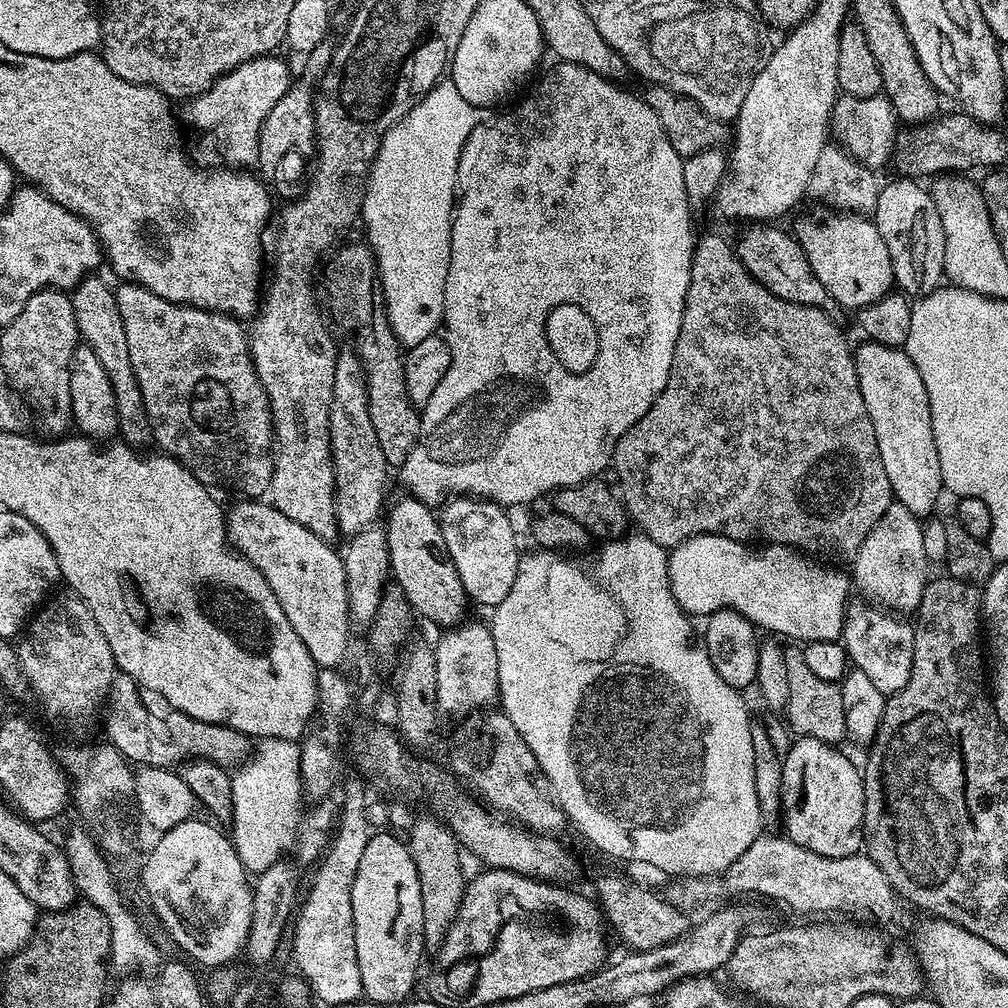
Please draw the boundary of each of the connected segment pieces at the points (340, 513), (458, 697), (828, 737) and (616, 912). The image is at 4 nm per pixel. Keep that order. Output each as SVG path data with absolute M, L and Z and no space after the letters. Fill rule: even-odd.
M337 351L334 366L334 398L330 402L330 446L332 447L332 465L335 470L335 518L337 531L345 536L353 536L375 523L378 514L383 511L386 478L390 466L386 462L386 454L382 454L382 446L378 446L378 434L374 434L374 422L370 422L370 406L368 405L368 379L364 376L364 367L355 351Z
M460 622L449 627L434 644L436 653L436 706L441 713L488 710L497 703L500 695L498 686L498 650L494 650L491 627L484 624Z
M785 647L784 657L790 681L790 698L784 707L789 729L797 737L809 736L818 738L827 744L839 745L840 739L843 741L846 736L846 718L842 710L839 683L826 678L818 678L818 674L814 674L814 670L810 670L810 666L806 666L806 658L799 647Z
M608 872L596 880L596 892L602 915L612 928L625 940L629 949L637 952L654 950L663 944L669 944L688 933L689 913L679 912L672 903L665 900L659 891L651 892L640 884L635 884L628 876L619 876ZM600 895L600 896L599 896Z

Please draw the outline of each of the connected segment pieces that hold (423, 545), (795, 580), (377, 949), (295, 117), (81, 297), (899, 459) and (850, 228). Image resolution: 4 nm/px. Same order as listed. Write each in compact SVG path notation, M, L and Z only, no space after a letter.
M404 494L401 497L386 512L391 579L402 586L402 594L406 594L417 617L425 616L432 624L444 624L440 626L455 625L465 619L464 611L470 607L470 599L447 552L437 513L412 496Z
M707 532L686 538L677 548L668 552L668 581L678 606L682 606L689 617L707 618L723 608L733 608L757 629L764 631L765 628L768 632L789 636L792 642L840 640L844 630L844 612L850 603L850 580L838 569L827 568L819 562L824 563L786 544L757 546L752 542Z
M380 830L366 842L366 850L354 874L352 905L362 993L376 1004L398 1006L413 995L420 955L426 952L422 930L422 886L418 886L414 858L401 837L399 840L388 830Z
M318 44L313 50L305 53L304 66L289 88L274 104L270 114L263 120L259 130L259 158L257 167L260 168L261 177L271 189L275 190L284 200L297 198L302 191L302 183L305 181L308 161L315 155L316 147L316 123L313 120L315 108L315 93L320 80L329 69L332 57L324 52L324 46Z
M89 274L71 289L74 306L74 322L80 331L80 339L90 350L94 350L110 386L114 386L114 402L118 406L119 439L129 448L144 450L153 443L152 427L146 414L146 404L142 402L142 392L138 390L138 380L134 378L134 366L130 366L130 346L126 343L126 329L122 327L122 314L118 314L118 302L113 285L108 285L100 274Z
M864 342L860 349L855 349L854 355L862 402L866 402L870 422L874 422L878 454L882 454L882 466L886 469L886 478L890 478L895 503L906 506L906 510L915 516L931 517L940 500L944 479L938 466L930 398L926 394L922 374L918 374L918 366L910 362L903 348Z
M816 210L796 220L794 235L806 254L814 277L826 288L836 306L859 310L878 302L893 291L890 250L882 242L875 223L864 214L841 214L836 210Z

